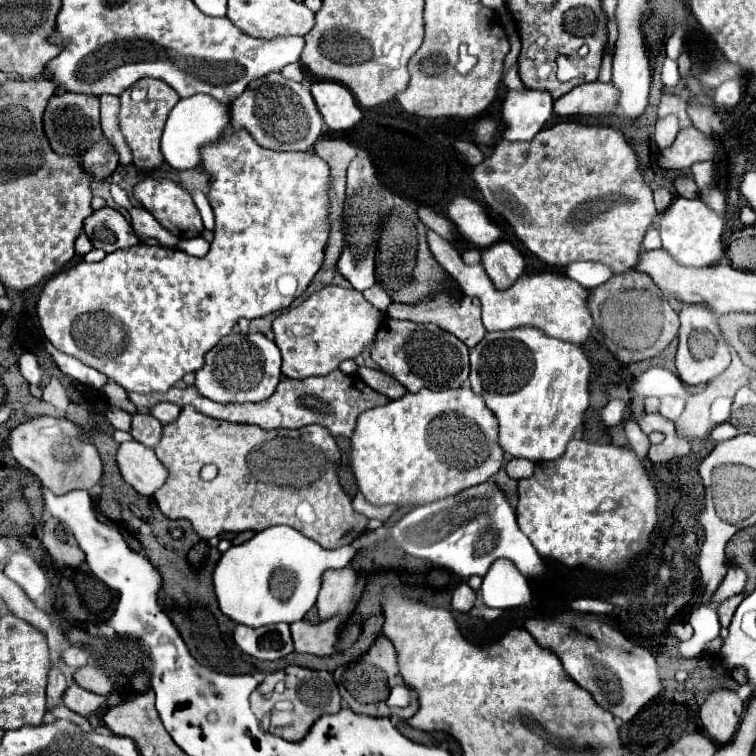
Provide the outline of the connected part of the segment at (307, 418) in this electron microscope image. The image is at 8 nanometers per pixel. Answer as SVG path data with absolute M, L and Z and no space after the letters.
M334 370L328 376L316 376L316 378L304 378L304 380L290 380L284 378L280 380L274 396L258 402L258 404L222 404L204 398L202 394L196 392L196 386L186 386L186 388L170 388L164 394L136 394L128 392L130 402L136 408L152 408L154 404L160 402L172 402L180 408L184 406L194 406L198 412L210 418L226 420L226 422L246 422L246 424L256 424L264 430L276 430L276 428L302 428L306 424L324 424L332 436L346 436L350 438L356 426L356 418L374 406L382 406L388 402L386 396L374 392L364 384L362 378L342 374L340 370Z

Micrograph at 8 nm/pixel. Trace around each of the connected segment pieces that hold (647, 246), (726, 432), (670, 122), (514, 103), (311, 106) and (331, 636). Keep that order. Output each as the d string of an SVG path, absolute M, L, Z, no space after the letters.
M654 224L646 232L646 236L642 240L642 248L644 250L656 250L656 248L660 248L660 236L658 236L658 228Z
M724 422L724 424L716 426L716 428L710 432L710 436L712 436L716 442L728 440L728 438L732 438L732 436L736 436L736 434L738 434L738 430L736 430L736 426L732 426L730 422Z
M676 116L660 118L660 120L656 122L656 130L654 130L658 148L668 148L668 146L674 142L678 130L680 130L680 126L678 126L678 118L676 118Z
M508 90L502 104L502 138L532 140L552 118L552 96L542 90Z
M278 72L256 78L230 104L230 124L234 130L246 130L262 148L278 152L306 152L322 134L322 114L310 90L302 82L282 78Z
M330 618L320 624L310 622L294 622L290 624L292 640L294 640L294 652L308 652L316 656L328 656L334 650L334 644L338 642L338 628L344 618Z

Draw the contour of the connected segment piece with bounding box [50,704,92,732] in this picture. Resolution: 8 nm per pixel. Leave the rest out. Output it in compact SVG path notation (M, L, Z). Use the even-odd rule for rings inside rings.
M56 704L56 706L52 706L52 708L50 708L50 712L52 712L52 716L54 716L54 718L66 718L66 720L70 720L70 722L78 724L84 732L90 732L90 730L92 730L92 726L88 724L88 720L86 720L84 716L80 716L80 714L76 714L76 712L72 712L72 710L70 710L70 708L66 708L64 704Z

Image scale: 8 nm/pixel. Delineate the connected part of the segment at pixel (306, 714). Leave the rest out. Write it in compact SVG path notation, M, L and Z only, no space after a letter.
M288 666L286 670L286 684L296 684L296 696L292 700L294 704L294 718L292 718L292 730L284 732L284 730L276 730L272 734L290 740L290 742L298 742L306 736L306 732L310 730L310 726L314 724L314 720L318 720L322 714L334 714L340 710L340 694L336 688L336 682L332 678L330 672L318 672L318 670L310 670L310 668L302 668L302 666Z

